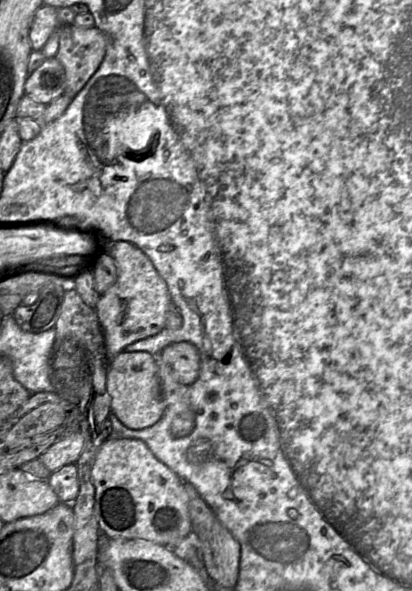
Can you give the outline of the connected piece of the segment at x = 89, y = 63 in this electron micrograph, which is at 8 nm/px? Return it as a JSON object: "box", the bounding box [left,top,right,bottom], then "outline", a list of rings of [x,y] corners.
{"box":[55,24,108,97],"outline":[[[74,24],[60,25],[57,33],[59,46],[55,58],[65,70],[64,94],[75,97],[102,63],[108,38],[95,26],[80,28]]]}

